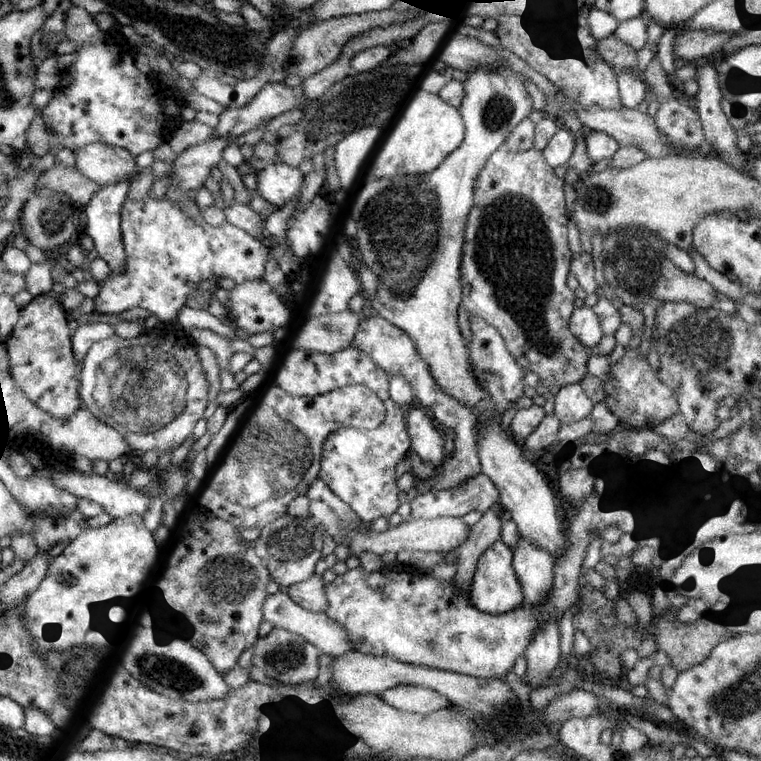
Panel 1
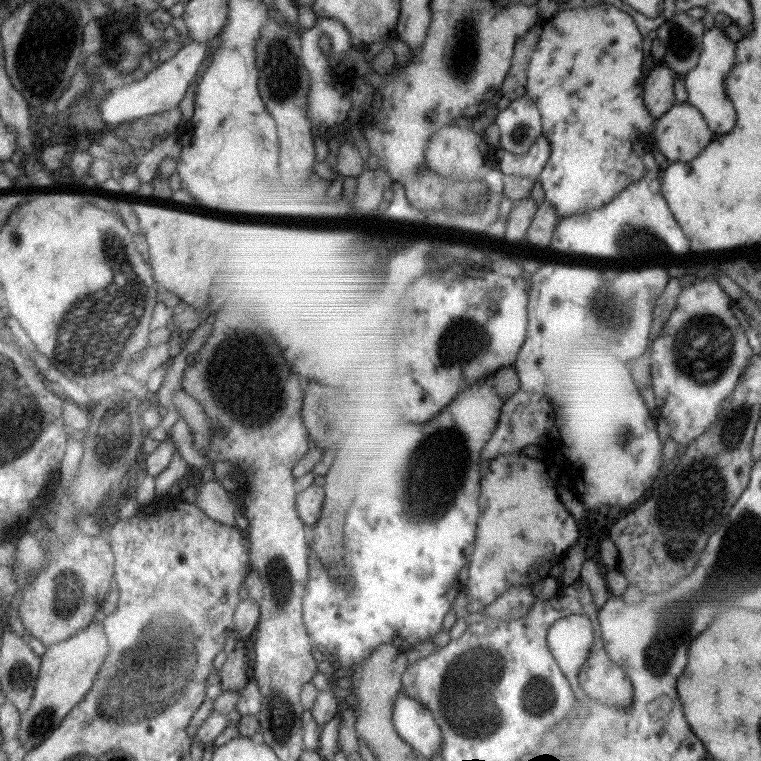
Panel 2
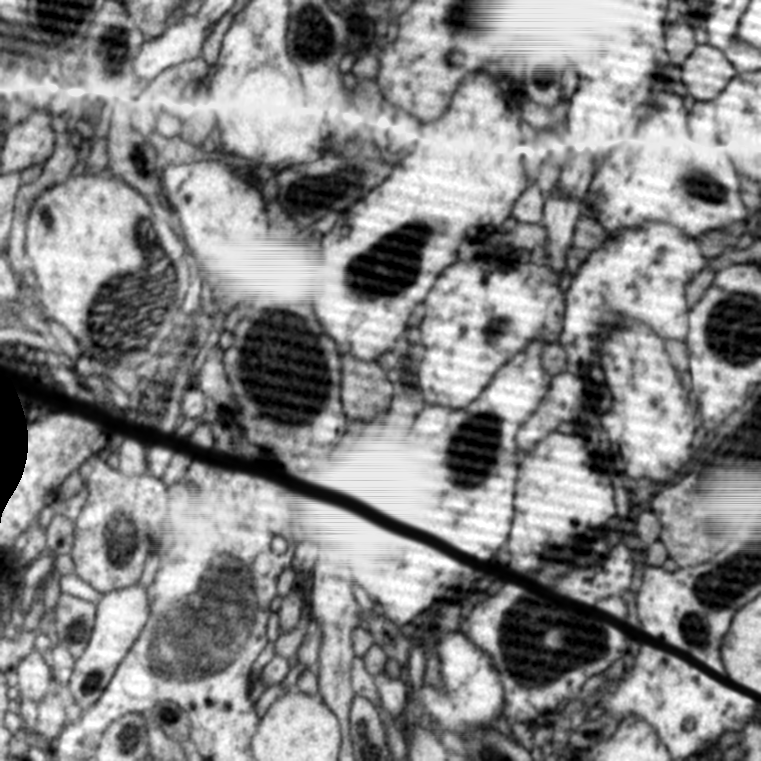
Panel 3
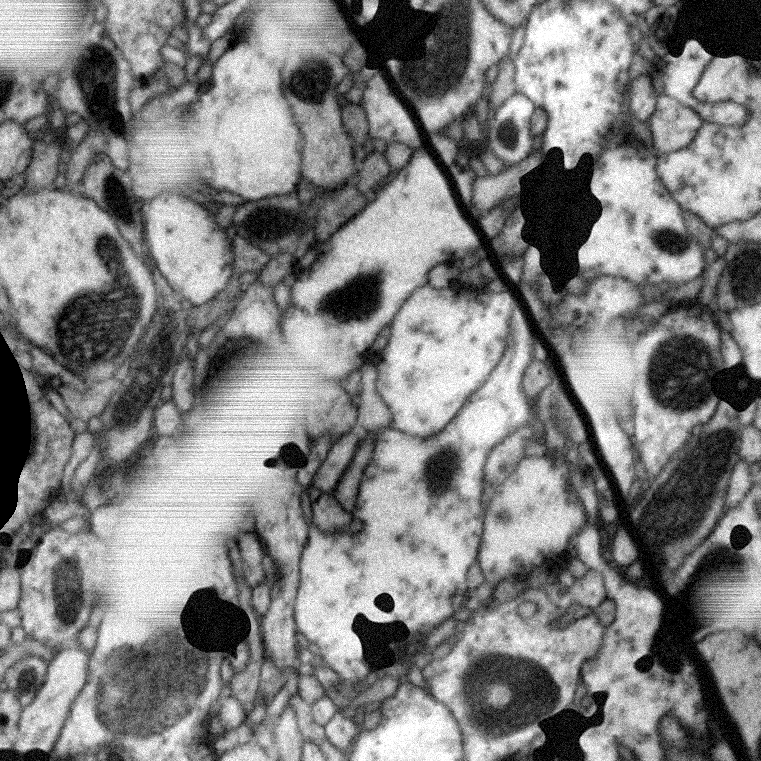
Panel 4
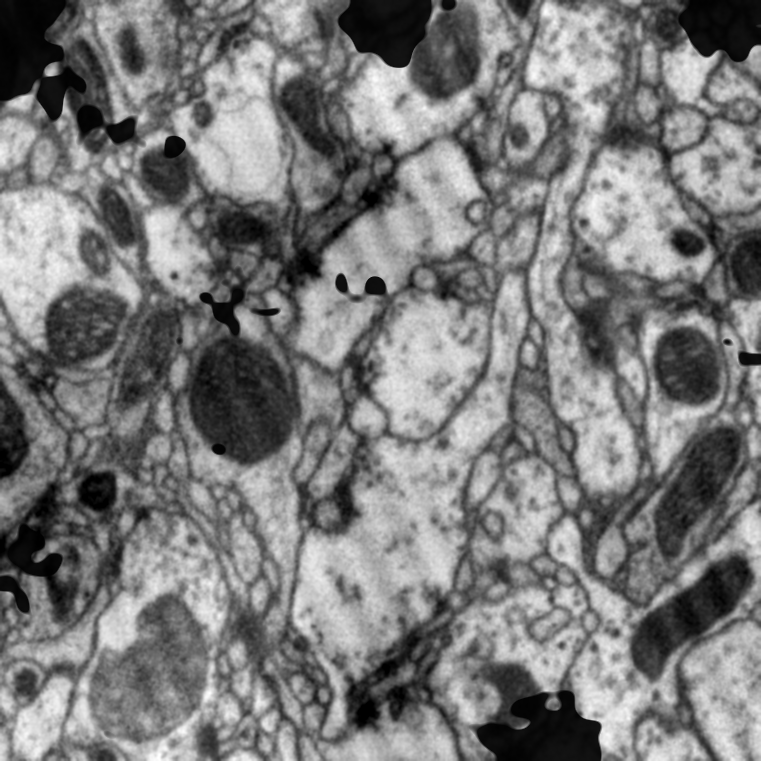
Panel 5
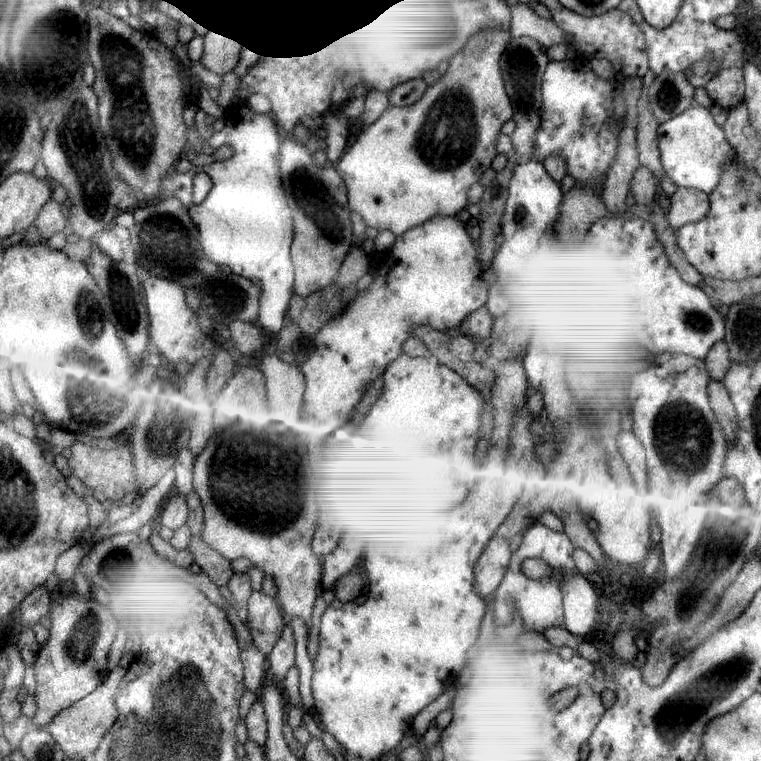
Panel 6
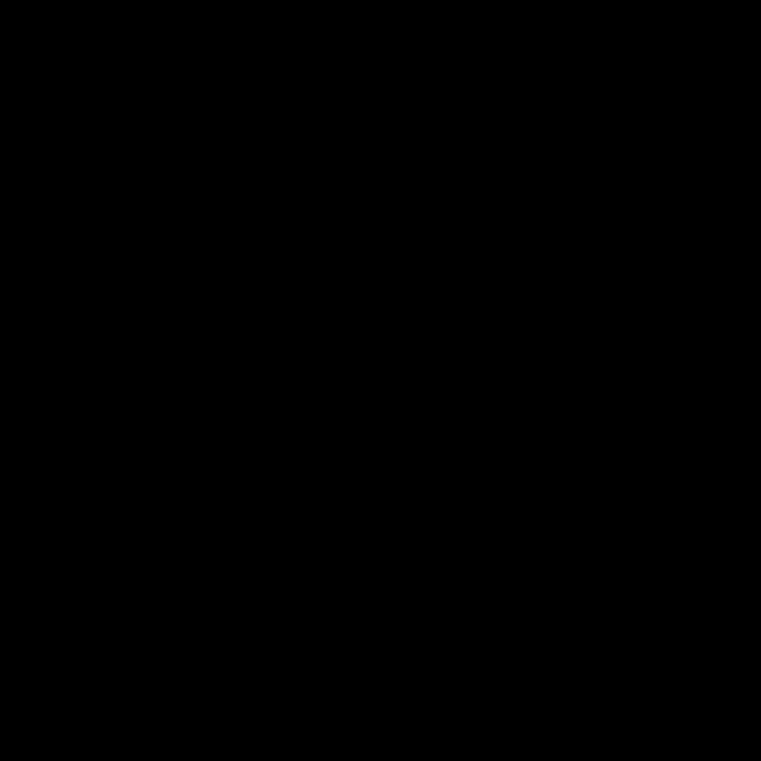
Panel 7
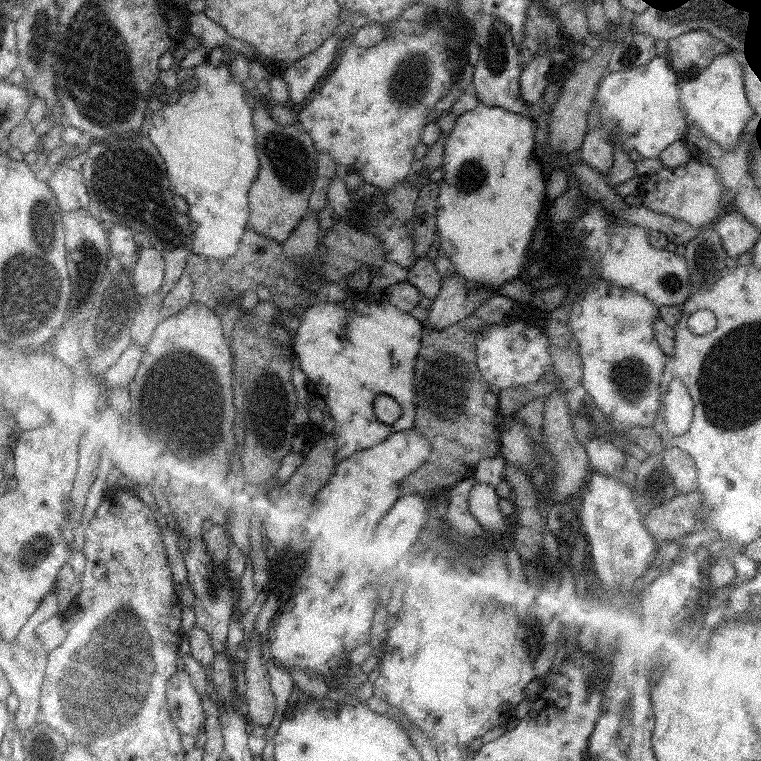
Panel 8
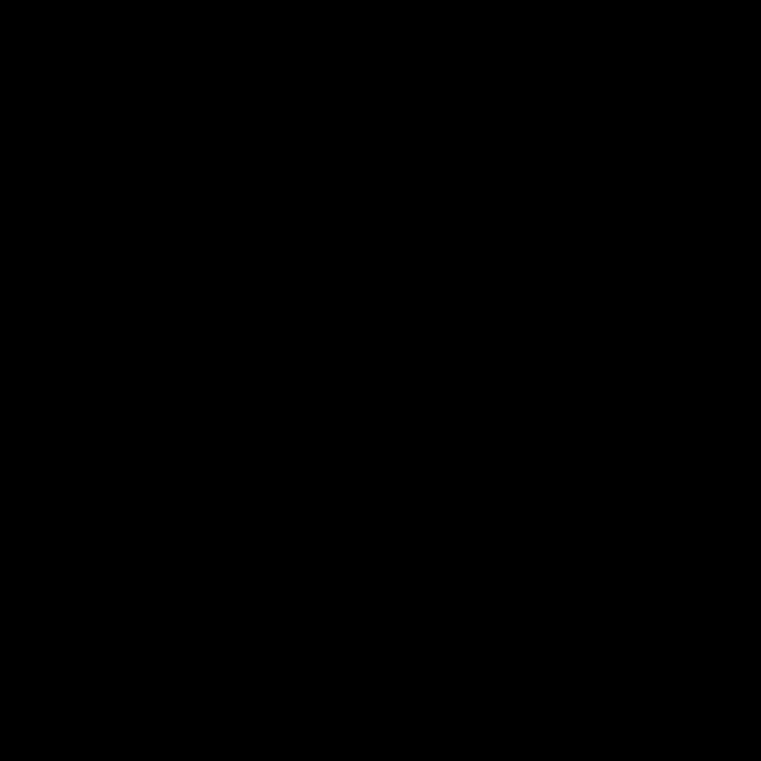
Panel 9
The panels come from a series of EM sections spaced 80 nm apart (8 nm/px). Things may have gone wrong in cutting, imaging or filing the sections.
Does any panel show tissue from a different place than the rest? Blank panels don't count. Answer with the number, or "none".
1

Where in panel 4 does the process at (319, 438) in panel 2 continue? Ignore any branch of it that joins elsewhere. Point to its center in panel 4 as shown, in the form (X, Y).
(328, 410)

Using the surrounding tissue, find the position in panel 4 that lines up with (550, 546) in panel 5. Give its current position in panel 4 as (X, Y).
(564, 538)

